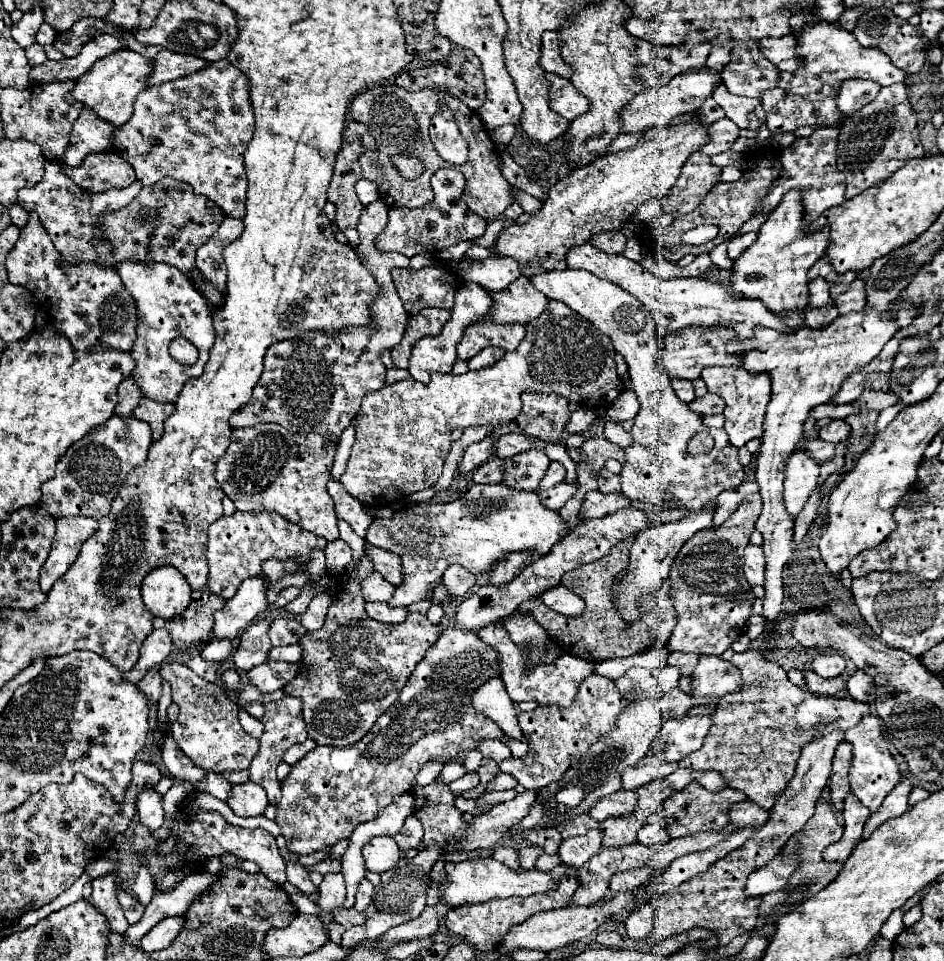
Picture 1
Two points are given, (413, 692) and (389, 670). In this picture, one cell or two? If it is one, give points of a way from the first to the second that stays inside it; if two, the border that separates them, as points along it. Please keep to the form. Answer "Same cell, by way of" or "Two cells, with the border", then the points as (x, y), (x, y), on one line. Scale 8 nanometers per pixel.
Two cells, with the border (372, 729), (378, 717), (381, 717), (398, 701), (400, 693), (410, 680), (416, 665), (424, 660), (428, 649), (437, 640)

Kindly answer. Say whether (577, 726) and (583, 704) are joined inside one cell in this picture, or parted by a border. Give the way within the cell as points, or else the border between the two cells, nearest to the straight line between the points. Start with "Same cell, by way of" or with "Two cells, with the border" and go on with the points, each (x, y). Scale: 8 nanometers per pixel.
Same cell, by way of (577, 717)

